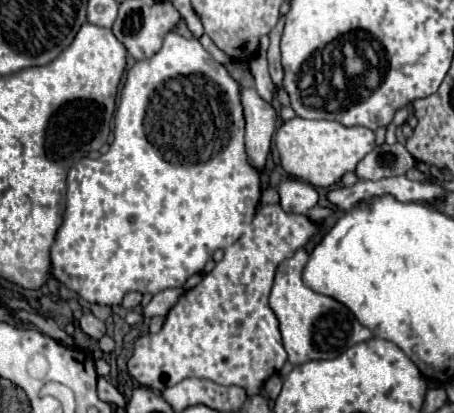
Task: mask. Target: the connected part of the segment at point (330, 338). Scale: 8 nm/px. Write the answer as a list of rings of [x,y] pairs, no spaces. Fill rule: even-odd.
[[[298,249],[290,259],[284,259],[278,265],[270,293],[270,307],[278,317],[284,349],[292,365],[302,365],[312,359],[334,359],[342,355],[342,351],[372,337],[372,331],[360,325],[348,307],[304,285],[302,271],[306,267],[306,259],[306,249]]]

